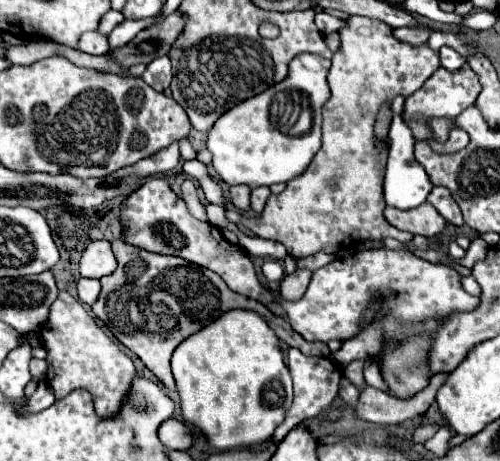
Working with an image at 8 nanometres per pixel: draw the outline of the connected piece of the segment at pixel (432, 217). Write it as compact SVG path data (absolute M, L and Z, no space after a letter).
M423 202L421 206L409 210L409 212L385 208L385 218L391 226L395 226L399 230L405 230L411 234L421 234L427 238L437 236L447 226L447 220L429 202Z

